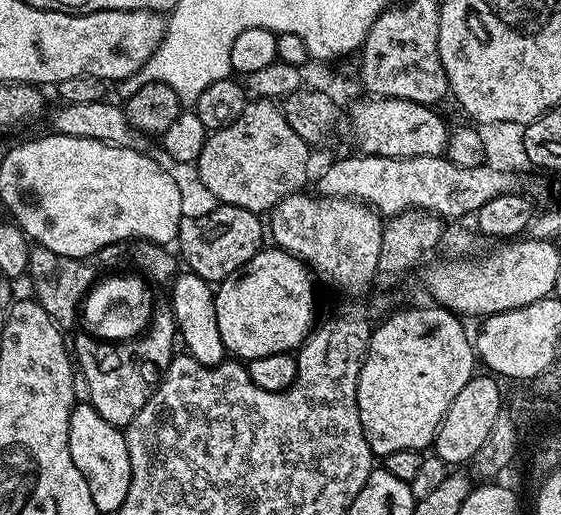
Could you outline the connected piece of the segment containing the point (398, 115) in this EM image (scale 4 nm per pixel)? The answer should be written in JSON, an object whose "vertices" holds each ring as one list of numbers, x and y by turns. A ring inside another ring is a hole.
{"vertices":[[380,97,374,98,373,103,365,103,357,111,357,139,361,142,360,150,367,155,381,155,383,158,417,158,417,157,437,157,444,156,449,146,449,139,451,136,451,127,436,115,432,106,423,103,412,103,411,101,403,101,402,99,382,99]]}

